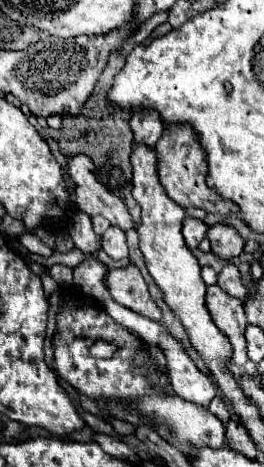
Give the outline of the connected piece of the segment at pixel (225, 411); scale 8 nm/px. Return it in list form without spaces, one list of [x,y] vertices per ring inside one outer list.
[[[219,395],[209,403],[209,407],[207,407],[207,409],[209,409],[215,417],[219,417],[223,423],[227,423],[227,421],[229,421],[229,417],[231,417],[231,415],[229,415],[229,407],[223,403],[223,399],[221,399]]]

